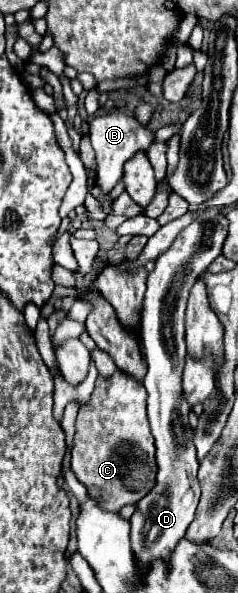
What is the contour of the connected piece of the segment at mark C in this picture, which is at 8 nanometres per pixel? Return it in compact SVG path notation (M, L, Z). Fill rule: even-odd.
M115 372L111 378L97 378L93 396L77 414L75 448L71 468L75 478L99 500L99 508L119 512L125 504L137 504L155 486L155 448L147 422L147 392L143 384Z

